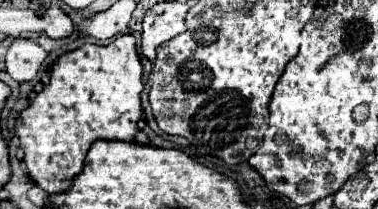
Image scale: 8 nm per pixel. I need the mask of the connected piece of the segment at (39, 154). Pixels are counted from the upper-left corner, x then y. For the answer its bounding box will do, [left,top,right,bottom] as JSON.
[16,35,142,193]

